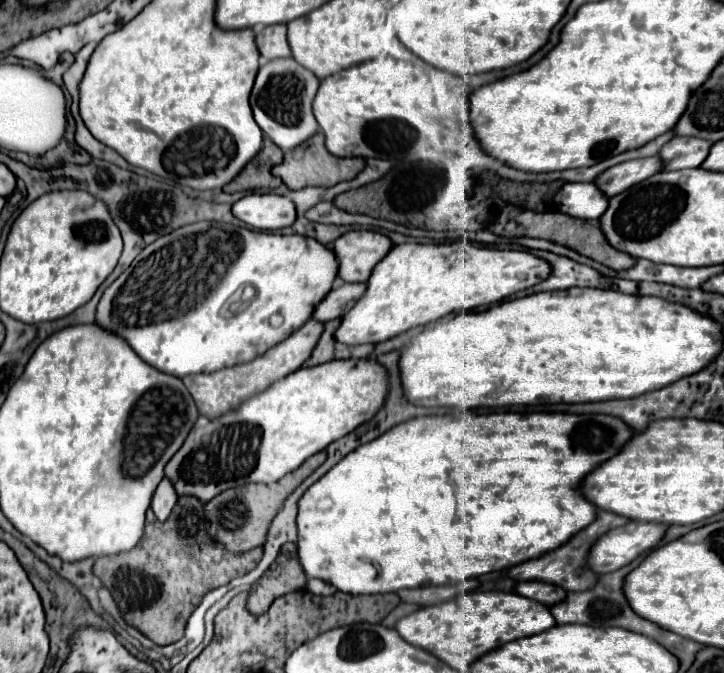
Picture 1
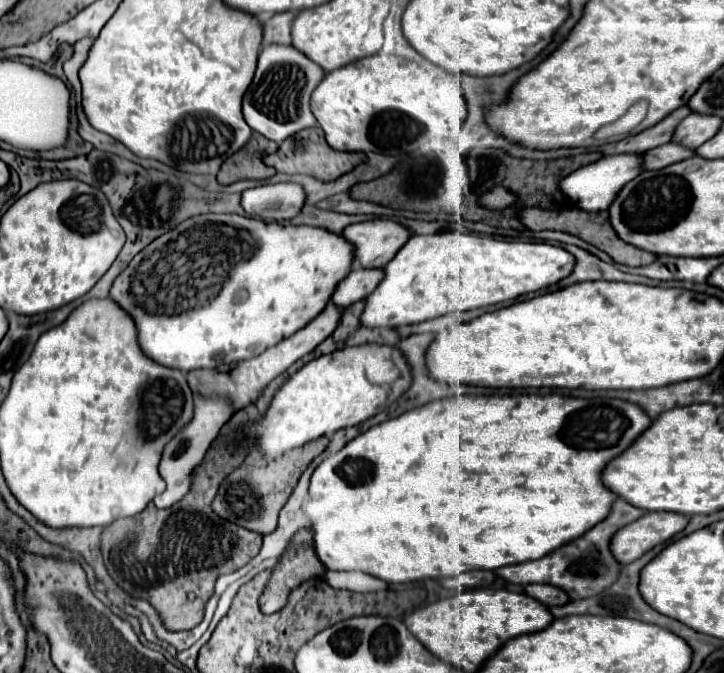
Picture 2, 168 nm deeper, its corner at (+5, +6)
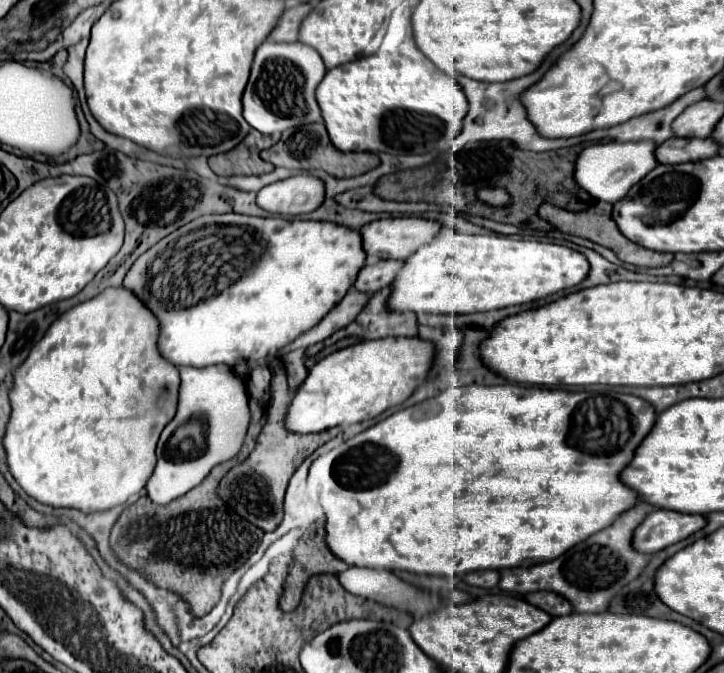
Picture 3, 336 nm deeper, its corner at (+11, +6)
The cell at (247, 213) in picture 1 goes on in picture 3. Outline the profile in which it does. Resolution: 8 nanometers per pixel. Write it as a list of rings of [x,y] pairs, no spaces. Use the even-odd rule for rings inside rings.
[[[297,174],[259,190],[257,204],[271,214],[307,214],[325,200],[325,184],[311,174]]]

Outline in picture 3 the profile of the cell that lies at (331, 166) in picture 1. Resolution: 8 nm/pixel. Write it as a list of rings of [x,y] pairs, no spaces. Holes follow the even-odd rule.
[[[313,122],[313,124],[305,124],[299,128],[289,128],[283,132],[283,138],[261,152],[261,158],[275,164],[275,166],[283,166],[283,168],[291,168],[291,170],[325,170],[329,174],[333,174],[335,178],[351,178],[351,176],[361,176],[369,170],[373,170],[375,166],[379,166],[379,156],[373,152],[341,152],[337,150],[331,142],[329,142],[329,134],[325,130],[323,122]]]

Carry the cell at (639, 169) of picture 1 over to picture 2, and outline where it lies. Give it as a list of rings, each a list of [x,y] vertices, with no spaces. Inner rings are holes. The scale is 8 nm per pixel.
[[[669,142],[669,144],[663,144],[663,146],[657,146],[655,150],[647,150],[647,154],[641,154],[643,158],[643,170],[661,170],[665,166],[671,166],[675,162],[681,162],[683,158],[689,158],[693,156],[695,152],[675,144],[675,142]]]

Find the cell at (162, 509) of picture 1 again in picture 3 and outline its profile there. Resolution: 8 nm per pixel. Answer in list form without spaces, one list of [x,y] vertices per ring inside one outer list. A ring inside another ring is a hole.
[[[223,364],[205,368],[181,366],[177,414],[161,432],[157,466],[147,482],[147,496],[157,504],[169,504],[201,484],[213,466],[239,454],[249,418],[249,394],[243,378],[237,378],[233,368]]]

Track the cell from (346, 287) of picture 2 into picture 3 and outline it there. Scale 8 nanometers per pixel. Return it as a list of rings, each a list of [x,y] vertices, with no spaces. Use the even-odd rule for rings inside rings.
[[[381,260],[373,266],[365,266],[355,280],[355,288],[359,292],[369,292],[369,294],[387,288],[399,274],[401,266],[403,266],[401,260]]]

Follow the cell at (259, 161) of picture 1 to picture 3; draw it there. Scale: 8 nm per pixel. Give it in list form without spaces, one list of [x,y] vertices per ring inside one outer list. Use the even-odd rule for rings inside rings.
[[[251,130],[249,136],[235,146],[233,150],[225,152],[225,154],[217,154],[209,158],[209,168],[217,174],[217,176],[239,176],[239,174],[249,174],[249,176],[257,176],[257,174],[265,174],[271,172],[275,166],[261,160],[259,152],[261,152],[261,142],[259,138],[281,138],[281,134],[273,134],[273,136],[263,136],[257,130]]]

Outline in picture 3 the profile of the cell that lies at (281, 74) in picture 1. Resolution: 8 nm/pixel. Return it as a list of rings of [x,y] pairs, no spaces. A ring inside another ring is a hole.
[[[263,42],[257,48],[251,78],[243,94],[245,120],[263,134],[283,132],[287,128],[303,126],[309,122],[323,122],[321,108],[315,100],[315,90],[323,80],[325,72],[327,68],[317,50],[303,42]]]

